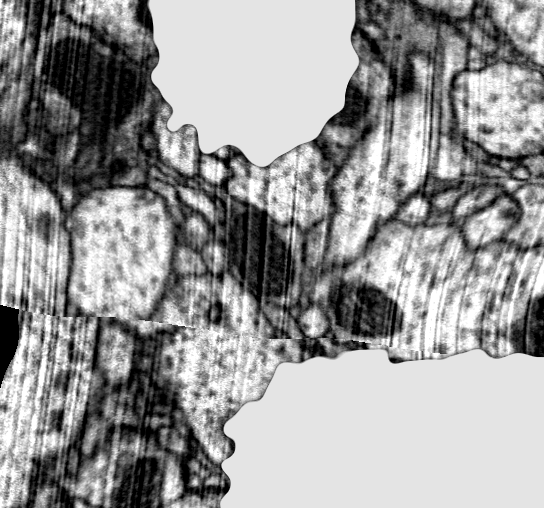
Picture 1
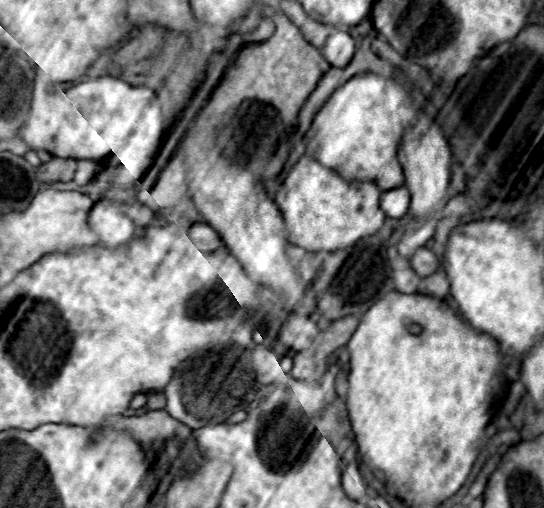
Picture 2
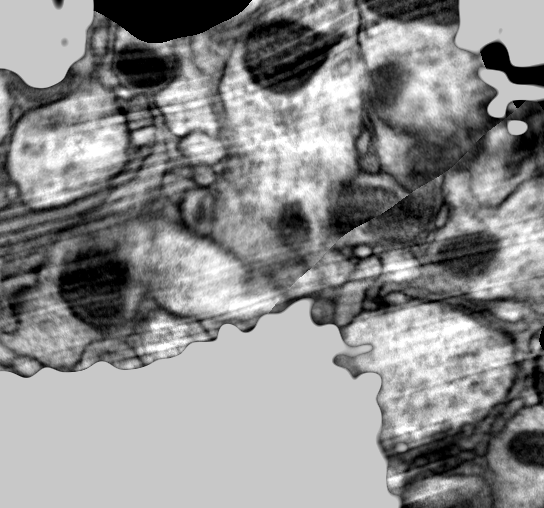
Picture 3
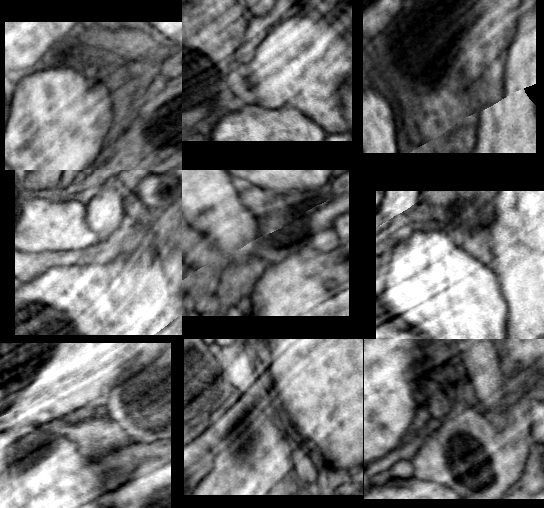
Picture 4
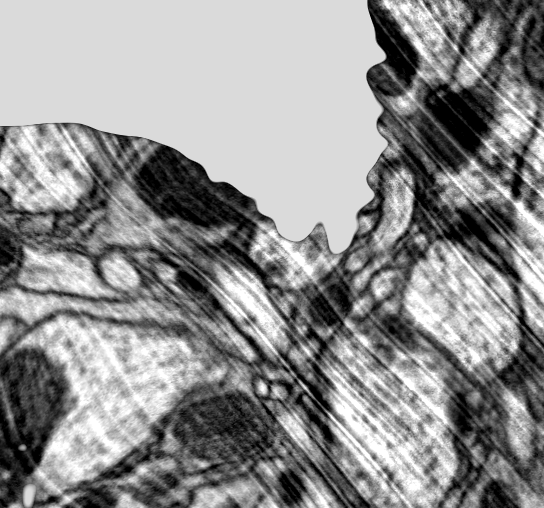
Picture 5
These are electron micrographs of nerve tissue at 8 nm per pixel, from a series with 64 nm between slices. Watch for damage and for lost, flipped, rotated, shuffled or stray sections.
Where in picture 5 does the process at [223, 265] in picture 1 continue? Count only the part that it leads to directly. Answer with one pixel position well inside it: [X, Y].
[362, 306]

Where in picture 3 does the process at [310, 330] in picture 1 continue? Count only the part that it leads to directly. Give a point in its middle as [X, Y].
[335, 265]

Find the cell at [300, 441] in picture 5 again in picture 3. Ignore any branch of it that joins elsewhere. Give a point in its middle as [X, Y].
[399, 264]

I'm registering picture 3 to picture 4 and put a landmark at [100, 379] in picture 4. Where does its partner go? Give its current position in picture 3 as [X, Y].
[329, 164]

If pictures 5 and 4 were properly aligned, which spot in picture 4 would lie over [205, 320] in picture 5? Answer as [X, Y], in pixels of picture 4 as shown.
[178, 235]

